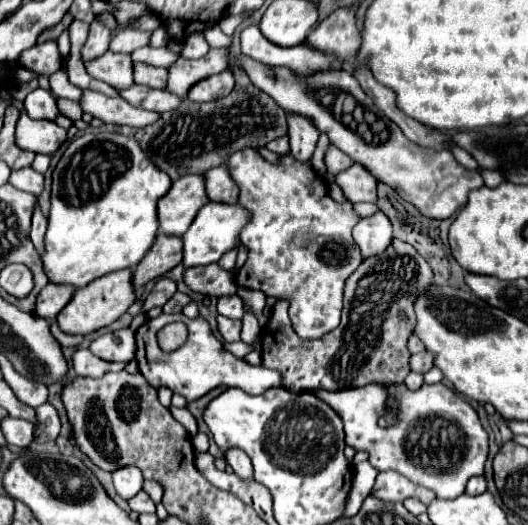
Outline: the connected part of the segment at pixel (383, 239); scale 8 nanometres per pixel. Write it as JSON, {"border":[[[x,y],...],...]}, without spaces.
{"border":[[[381,211],[375,213],[373,217],[361,219],[353,229],[353,239],[361,249],[363,259],[383,253],[393,239],[389,219]]]}

